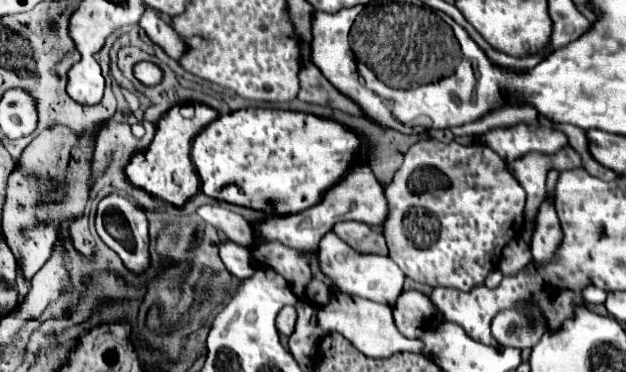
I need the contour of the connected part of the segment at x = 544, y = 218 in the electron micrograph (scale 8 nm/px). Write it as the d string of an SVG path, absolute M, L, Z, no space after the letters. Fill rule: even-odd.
M546 194L544 202L538 206L532 230L532 256L534 260L550 260L554 248L560 244L562 234L558 228L558 216L554 212L554 200Z

